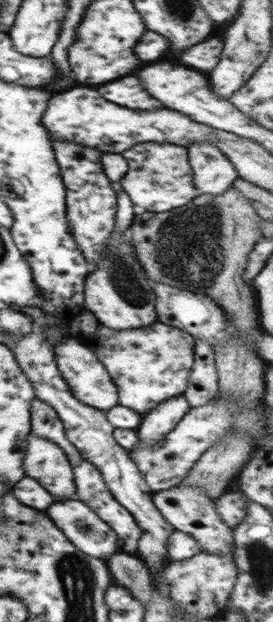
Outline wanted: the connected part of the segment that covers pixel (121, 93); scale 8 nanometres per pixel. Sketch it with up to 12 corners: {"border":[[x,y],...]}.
{"border":[[134,76],[104,84],[98,92],[134,110],[158,110]]}

